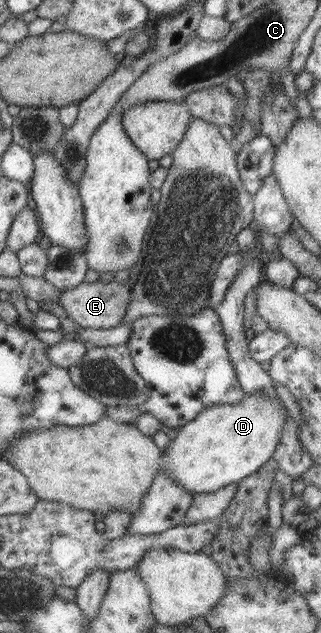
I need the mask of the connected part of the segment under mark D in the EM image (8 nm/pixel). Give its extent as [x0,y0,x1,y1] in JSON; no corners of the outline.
[158,395,286,494]

